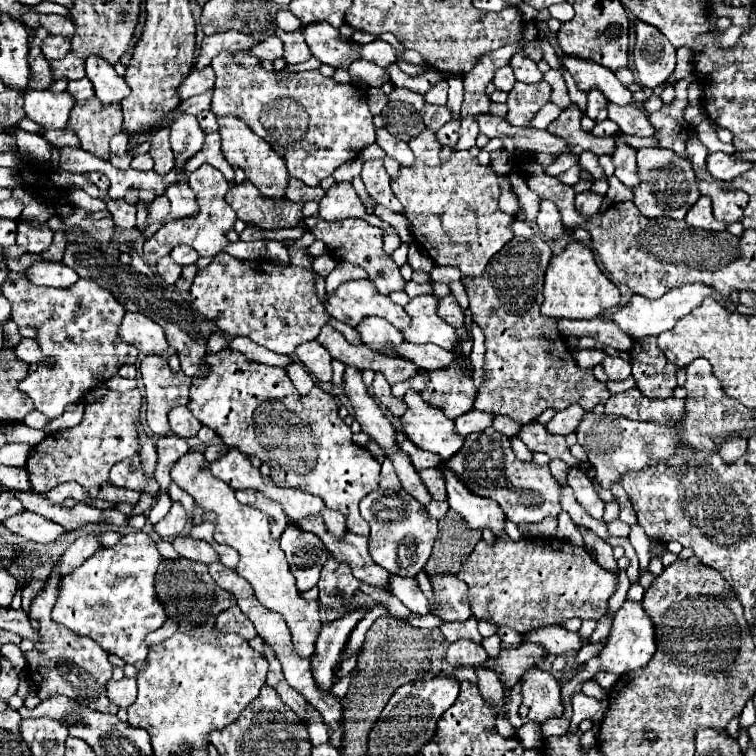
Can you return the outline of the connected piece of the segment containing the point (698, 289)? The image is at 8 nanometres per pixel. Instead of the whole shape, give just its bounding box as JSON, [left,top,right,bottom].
[615,282,737,340]

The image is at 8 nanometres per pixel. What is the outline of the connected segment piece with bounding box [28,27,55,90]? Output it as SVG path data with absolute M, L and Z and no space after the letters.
M39 27L29 48L28 62L31 71L29 88L31 90L35 90L35 88L51 88L53 82L55 82L55 78L51 74L51 68L49 68L49 62L43 58L40 50L41 43L47 35L46 28Z

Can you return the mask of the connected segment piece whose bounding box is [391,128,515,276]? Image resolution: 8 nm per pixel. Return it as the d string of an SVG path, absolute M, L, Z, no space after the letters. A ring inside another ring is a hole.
M425 128L419 136L409 140L409 148L415 154L415 162L413 166L401 168L397 172L397 176L391 178L391 190L397 196L397 200L401 202L401 214L411 222L411 230L415 240L421 244L421 248L425 248L425 252L435 260L435 264L439 266L455 266L461 270L463 276L479 276L487 262L495 256L495 252L499 252L507 242L511 242L513 230L513 216L505 214L499 210L499 196L501 196L501 186L497 182L497 176L493 174L491 166L481 166L477 162L477 158L473 158L469 152L455 152L451 154L449 160L441 160L439 158L439 150L441 150L441 142L437 140L435 132L431 128ZM455 220L477 220L475 222L475 232L467 230L465 234L461 234L461 242L457 242L457 224Z

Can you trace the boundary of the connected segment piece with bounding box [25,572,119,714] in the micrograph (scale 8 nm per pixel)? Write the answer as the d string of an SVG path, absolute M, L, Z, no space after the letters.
M51 572L49 582L45 590L33 600L29 618L39 622L39 642L31 652L25 652L25 662L27 662L27 676L37 688L37 696L47 700L51 696L67 696L79 704L87 704L91 710L97 712L109 712L117 714L119 708L109 702L105 694L105 684L113 676L113 666L107 660L107 654L103 648L99 648L91 638L81 638L67 630L63 625L53 622L51 613L59 588L57 588L57 574Z

